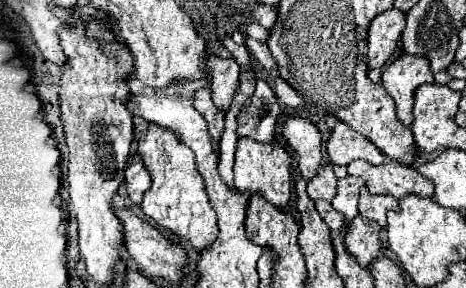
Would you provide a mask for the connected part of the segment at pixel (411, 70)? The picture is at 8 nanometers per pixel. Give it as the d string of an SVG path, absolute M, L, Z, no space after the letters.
M401 53L383 71L383 87L395 101L399 121L407 127L413 121L413 93L423 83L433 83L429 59L423 55Z

